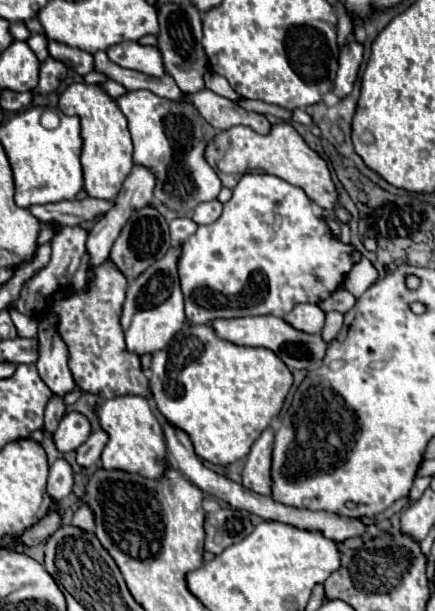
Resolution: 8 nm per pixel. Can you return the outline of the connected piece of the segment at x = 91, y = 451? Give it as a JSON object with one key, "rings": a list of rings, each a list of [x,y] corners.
{"rings":[[[95,431],[95,433],[91,433],[89,435],[89,439],[77,449],[77,463],[81,465],[81,467],[91,467],[91,465],[95,465],[97,461],[99,461],[99,457],[101,457],[101,451],[103,451],[103,447],[105,447],[105,443],[107,443],[107,433],[105,431]]]}

